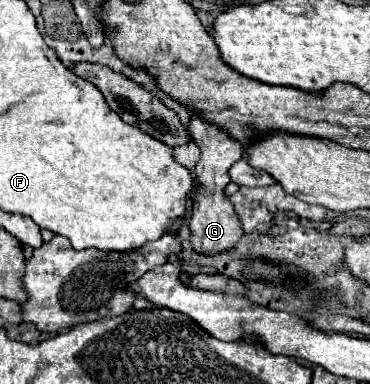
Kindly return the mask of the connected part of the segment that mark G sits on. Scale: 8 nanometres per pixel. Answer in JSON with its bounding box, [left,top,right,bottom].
[188,112,244,256]

